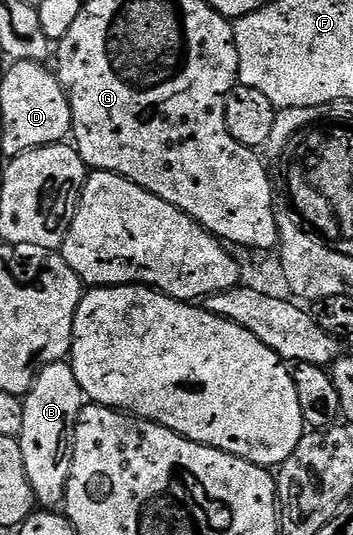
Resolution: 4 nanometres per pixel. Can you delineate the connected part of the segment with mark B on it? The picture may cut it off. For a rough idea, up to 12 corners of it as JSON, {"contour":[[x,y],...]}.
{"contour":[[72,364],[41,368],[19,438],[36,504],[57,507],[87,398]]}

